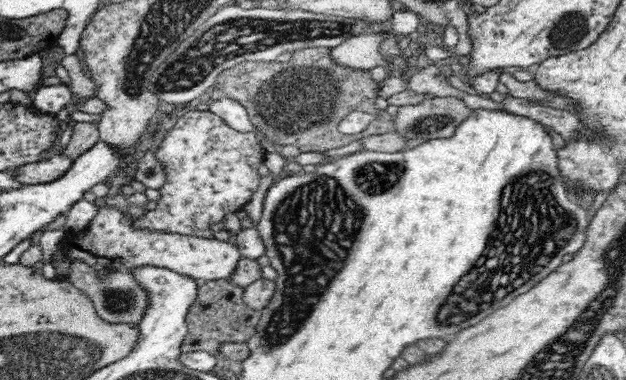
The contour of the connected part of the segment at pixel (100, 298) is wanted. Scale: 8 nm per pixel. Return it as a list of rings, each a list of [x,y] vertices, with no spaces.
[[[70,262],[68,269],[70,270],[68,280],[91,298],[96,313],[105,322],[111,324],[125,322],[134,326],[137,326],[141,322],[140,318],[144,316],[144,310],[148,305],[147,293],[142,286],[137,284],[137,281],[132,277],[130,272],[123,270],[115,271],[106,277],[105,282],[105,278],[97,276],[95,270],[83,262]]]

